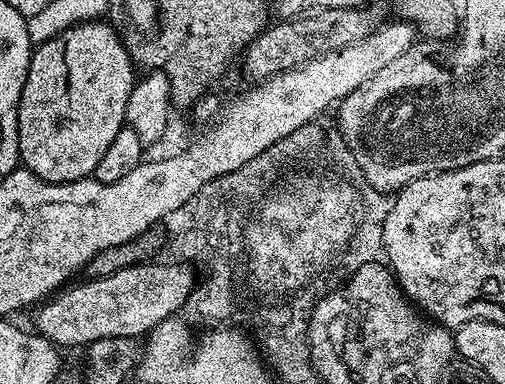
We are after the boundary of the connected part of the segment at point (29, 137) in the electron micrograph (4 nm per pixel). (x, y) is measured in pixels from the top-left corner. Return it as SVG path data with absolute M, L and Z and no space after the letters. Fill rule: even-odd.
M107 21L79 23L38 44L31 52L19 98L17 125L22 166L45 183L72 183L94 176L97 161L101 161L113 137L126 124L126 106L136 82L137 68L129 57L122 34L116 28L114 31Z

